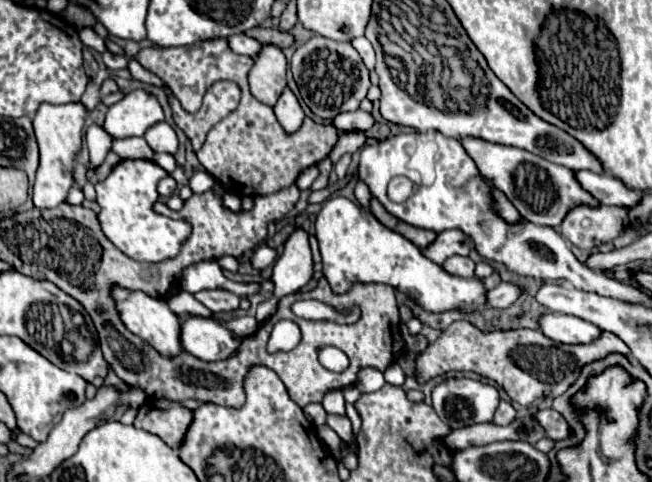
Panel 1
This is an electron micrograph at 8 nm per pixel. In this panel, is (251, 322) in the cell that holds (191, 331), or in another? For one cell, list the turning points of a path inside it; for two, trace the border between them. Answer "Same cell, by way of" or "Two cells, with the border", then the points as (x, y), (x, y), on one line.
Two cells, with the border (221, 319), (222, 324), (224, 324), (224, 326), (227, 326), (227, 329), (229, 329), (229, 331), (235, 333), (237, 337), (242, 338)

